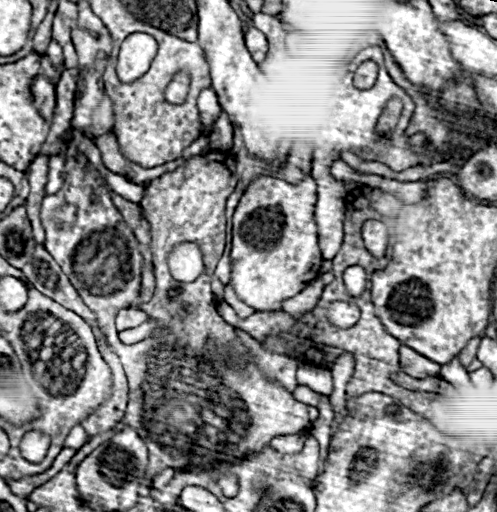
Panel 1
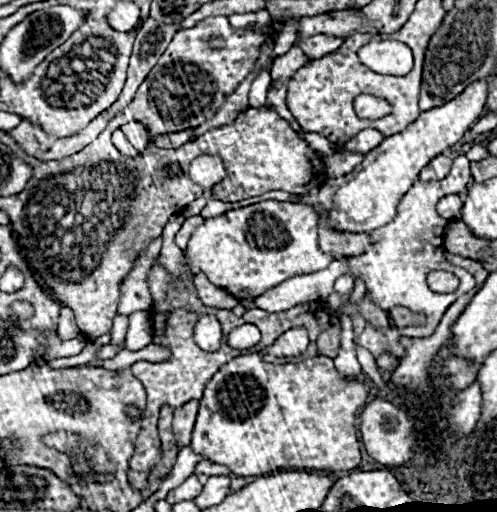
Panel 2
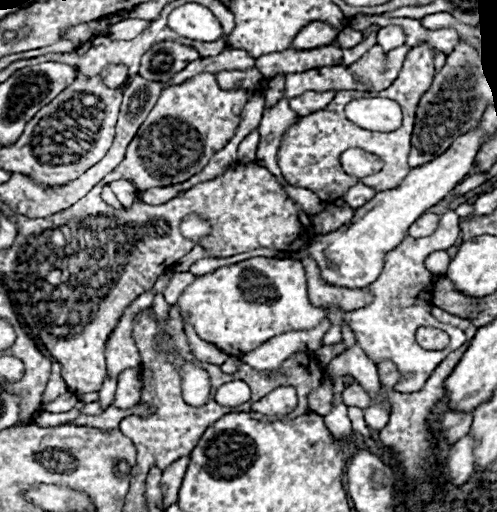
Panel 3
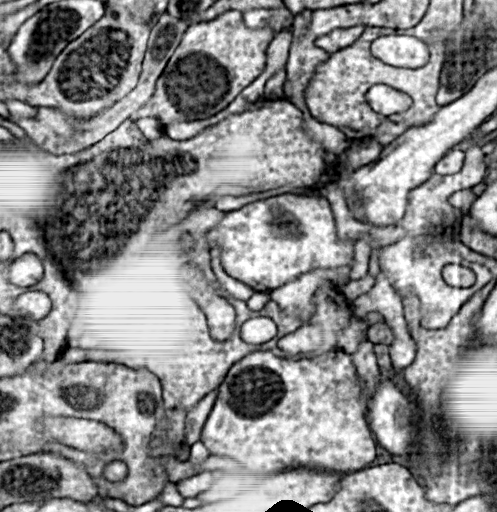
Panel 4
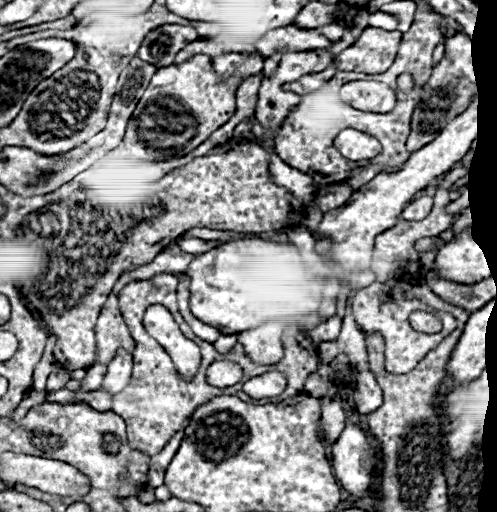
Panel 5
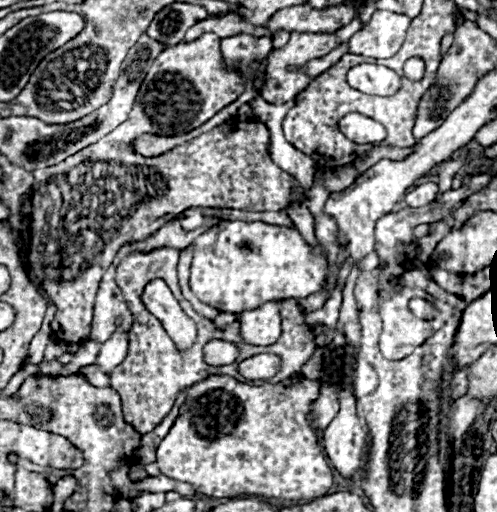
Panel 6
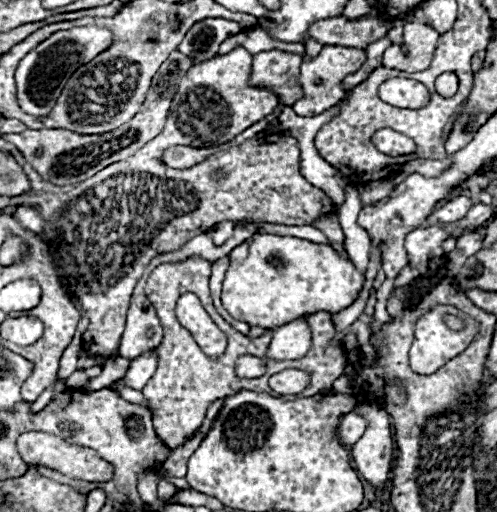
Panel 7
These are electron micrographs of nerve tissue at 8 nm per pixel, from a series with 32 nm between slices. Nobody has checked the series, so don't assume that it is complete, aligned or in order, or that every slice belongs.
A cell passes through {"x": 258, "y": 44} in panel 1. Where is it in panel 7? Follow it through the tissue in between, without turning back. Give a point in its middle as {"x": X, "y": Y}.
{"x": 457, "y": 210}

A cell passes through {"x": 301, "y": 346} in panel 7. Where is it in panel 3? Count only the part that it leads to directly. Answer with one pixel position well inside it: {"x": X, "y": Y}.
{"x": 268, "y": 359}

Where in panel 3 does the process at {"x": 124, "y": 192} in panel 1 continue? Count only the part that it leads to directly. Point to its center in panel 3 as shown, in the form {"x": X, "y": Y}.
{"x": 250, "y": 145}

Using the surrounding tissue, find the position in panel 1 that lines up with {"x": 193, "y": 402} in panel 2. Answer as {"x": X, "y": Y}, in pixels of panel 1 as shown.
{"x": 401, "y": 350}

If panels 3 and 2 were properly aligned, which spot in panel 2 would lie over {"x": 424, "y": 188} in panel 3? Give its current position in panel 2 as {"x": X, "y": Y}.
{"x": 435, "y": 132}

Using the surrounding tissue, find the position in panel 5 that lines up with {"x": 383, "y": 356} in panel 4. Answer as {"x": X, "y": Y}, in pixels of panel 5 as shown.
{"x": 348, "y": 401}

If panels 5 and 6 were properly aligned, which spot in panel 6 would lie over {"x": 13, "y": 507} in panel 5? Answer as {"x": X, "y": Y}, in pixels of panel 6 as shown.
{"x": 5, "y": 478}

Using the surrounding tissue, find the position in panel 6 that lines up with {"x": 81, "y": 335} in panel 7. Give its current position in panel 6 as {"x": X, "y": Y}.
{"x": 50, "y": 322}

